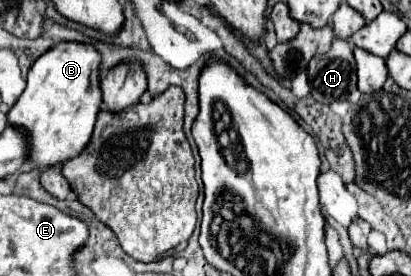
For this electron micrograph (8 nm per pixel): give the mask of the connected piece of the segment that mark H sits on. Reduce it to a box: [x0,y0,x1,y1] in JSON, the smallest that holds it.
[307,39,357,105]

